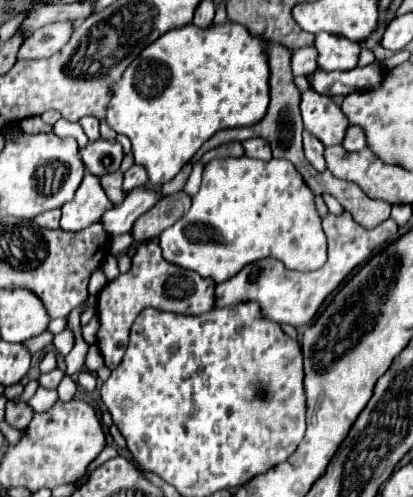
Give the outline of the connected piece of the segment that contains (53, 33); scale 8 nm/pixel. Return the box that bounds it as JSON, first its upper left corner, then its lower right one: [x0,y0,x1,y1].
[17,22,73,60]

